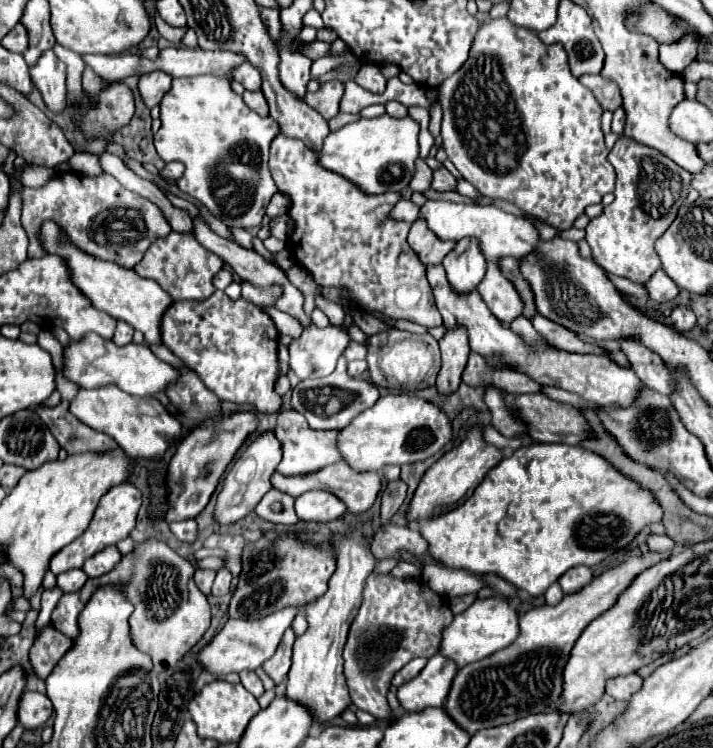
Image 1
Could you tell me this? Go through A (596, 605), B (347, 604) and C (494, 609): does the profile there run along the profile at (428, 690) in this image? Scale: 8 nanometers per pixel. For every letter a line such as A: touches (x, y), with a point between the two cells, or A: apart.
A: touches (450, 687)
B: apart
C: touches (449, 659)

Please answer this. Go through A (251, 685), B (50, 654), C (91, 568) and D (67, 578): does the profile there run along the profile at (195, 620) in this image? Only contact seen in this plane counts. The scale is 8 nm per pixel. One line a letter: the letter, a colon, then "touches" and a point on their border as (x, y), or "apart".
A: apart
B: touches (61, 632)
C: touches (107, 572)
D: touches (77, 590)

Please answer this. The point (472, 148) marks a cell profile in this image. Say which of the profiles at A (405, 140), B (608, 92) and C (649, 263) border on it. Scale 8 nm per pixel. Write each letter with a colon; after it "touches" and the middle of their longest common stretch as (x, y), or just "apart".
A: apart
B: touches (592, 93)
C: touches (613, 169)

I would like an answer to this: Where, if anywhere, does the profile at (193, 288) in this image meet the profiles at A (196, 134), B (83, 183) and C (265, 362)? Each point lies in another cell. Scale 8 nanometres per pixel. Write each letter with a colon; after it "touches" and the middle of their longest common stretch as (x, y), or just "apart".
A: apart
B: touches (148, 248)
C: touches (196, 300)

